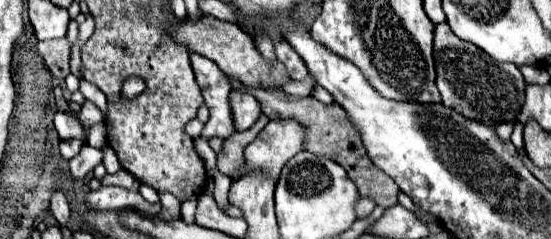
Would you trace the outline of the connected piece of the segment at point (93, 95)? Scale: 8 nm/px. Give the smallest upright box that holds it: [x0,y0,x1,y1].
[79,81,107,115]

